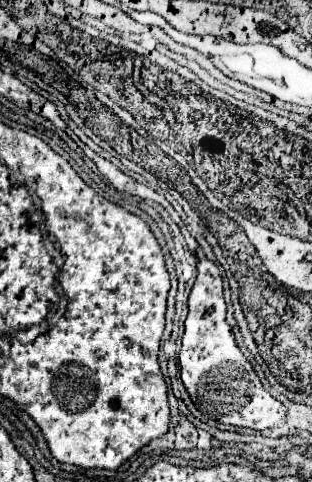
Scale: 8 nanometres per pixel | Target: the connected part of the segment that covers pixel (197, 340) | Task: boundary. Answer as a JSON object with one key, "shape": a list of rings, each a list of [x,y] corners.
{"shape":[[[75,138],[75,140],[83,148],[85,156],[89,156],[97,164],[97,168],[111,180],[111,184],[117,190],[135,194],[135,196],[145,198],[145,200],[159,202],[171,214],[171,218],[179,224],[179,228],[181,228],[181,232],[183,232],[183,236],[185,236],[185,240],[189,244],[189,250],[197,258],[199,274],[197,274],[195,286],[193,286],[193,290],[189,294],[189,316],[185,320],[183,346],[181,346],[181,352],[179,352],[179,358],[177,358],[177,362],[179,362],[179,378],[181,378],[187,394],[191,396],[193,404],[197,406],[197,410],[203,412],[211,420],[217,420],[217,422],[223,422],[223,424],[231,424],[231,426],[237,426],[237,428],[265,430],[265,428],[271,428],[277,422],[281,422],[283,416],[285,416],[285,406],[279,400],[275,400],[261,386],[253,366],[247,362],[247,358],[237,348],[235,338],[231,334],[231,328],[225,322],[225,300],[223,300],[223,286],[221,286],[219,268],[203,254],[203,250],[199,248],[195,238],[187,232],[183,220],[173,210],[173,206],[165,200],[163,194],[151,190],[149,186],[137,184],[131,176],[123,174],[115,164],[111,164],[109,160],[105,160],[97,152],[93,152],[79,138]]]}

